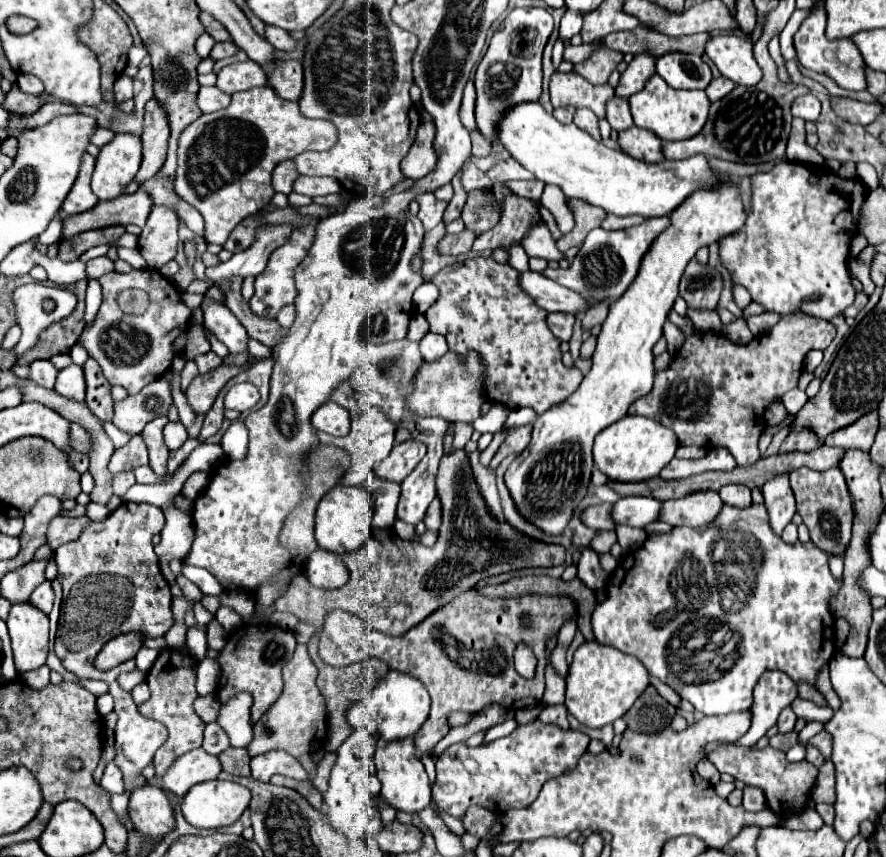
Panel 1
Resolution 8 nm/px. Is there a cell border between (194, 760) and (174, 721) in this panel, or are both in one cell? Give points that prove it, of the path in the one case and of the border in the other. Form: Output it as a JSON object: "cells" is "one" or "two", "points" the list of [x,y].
{"cells":"two","points":[[156,776],[165,776],[180,756],[187,754],[190,750],[202,747]]}

